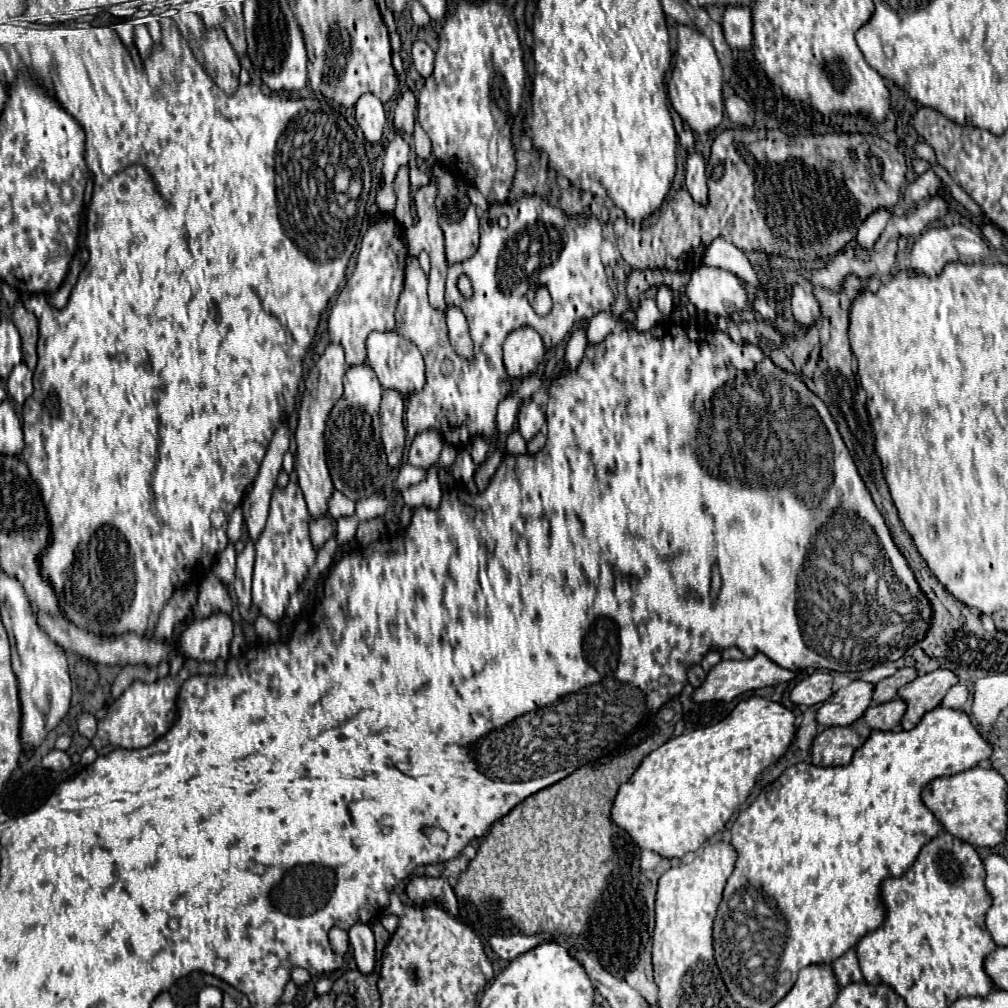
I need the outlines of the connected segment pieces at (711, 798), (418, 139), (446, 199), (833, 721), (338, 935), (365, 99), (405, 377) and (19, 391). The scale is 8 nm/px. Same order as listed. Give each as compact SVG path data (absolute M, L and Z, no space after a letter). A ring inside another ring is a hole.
M748 697L742 699L734 711L720 723L672 737L656 751L646 755L634 775L620 785L618 795L612 805L612 821L624 829L640 849L654 851L666 859L682 857L696 851L704 841L708 841L726 821L734 815L738 805L750 795L758 773L762 773L772 761L780 759L794 739L794 715L780 703Z
M416 123L416 127L414 127L414 151L424 161L428 161L432 157L432 143L430 143L426 131L420 127L420 123Z
M440 163L432 165L432 171L436 171L438 175L438 197L436 197L436 207L438 207L438 219L440 219L440 227L444 231L446 237L446 259L448 263L460 263L468 257L472 257L476 253L478 247L478 215L476 215L476 207L470 203L470 199L454 189L454 177L448 169L444 169Z
M852 681L848 687L838 689L816 713L816 721L822 727L848 727L864 715L872 703L874 685L866 681Z
M332 927L332 931L330 931L330 945L332 945L332 949L336 953L344 955L348 951L348 945L350 945L348 943L348 933L344 929L340 929L340 927Z
M364 93L356 103L356 121L368 143L378 143L384 133L386 113L380 99L372 93Z
M374 331L368 337L366 347L368 347L368 363L376 371L384 389L394 389L400 395L412 395L416 391L422 391L424 379L426 379L424 377L424 361L422 361L418 347L412 341L396 335L394 331L388 331L388 333Z
M24 363L12 369L8 377L8 395L16 403L24 403L24 399L32 395L32 371Z

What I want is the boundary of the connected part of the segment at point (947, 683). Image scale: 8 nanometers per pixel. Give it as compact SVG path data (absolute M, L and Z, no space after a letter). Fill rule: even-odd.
M938 669L926 675L916 677L912 683L900 687L898 697L906 703L906 713L900 721L900 727L904 731L910 731L916 727L916 723L922 719L924 713L936 709L948 689L958 683L958 677L948 669Z

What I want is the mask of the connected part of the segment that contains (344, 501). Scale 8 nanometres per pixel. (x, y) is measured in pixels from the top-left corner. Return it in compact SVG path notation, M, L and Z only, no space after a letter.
M334 491L332 499L330 499L330 515L334 519L338 517L352 517L356 513L356 503L352 499L348 499L346 495Z

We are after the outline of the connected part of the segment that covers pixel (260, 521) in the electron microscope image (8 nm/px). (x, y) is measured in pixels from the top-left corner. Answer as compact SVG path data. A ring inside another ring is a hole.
M284 423L282 427L278 427L276 437L270 441L270 449L260 465L260 473L252 485L252 491L246 495L242 503L244 521L252 541L256 541L260 531L264 529L264 523L268 517L268 503L276 487L276 477L282 469L282 455L288 451L288 437L290 437L290 429Z

